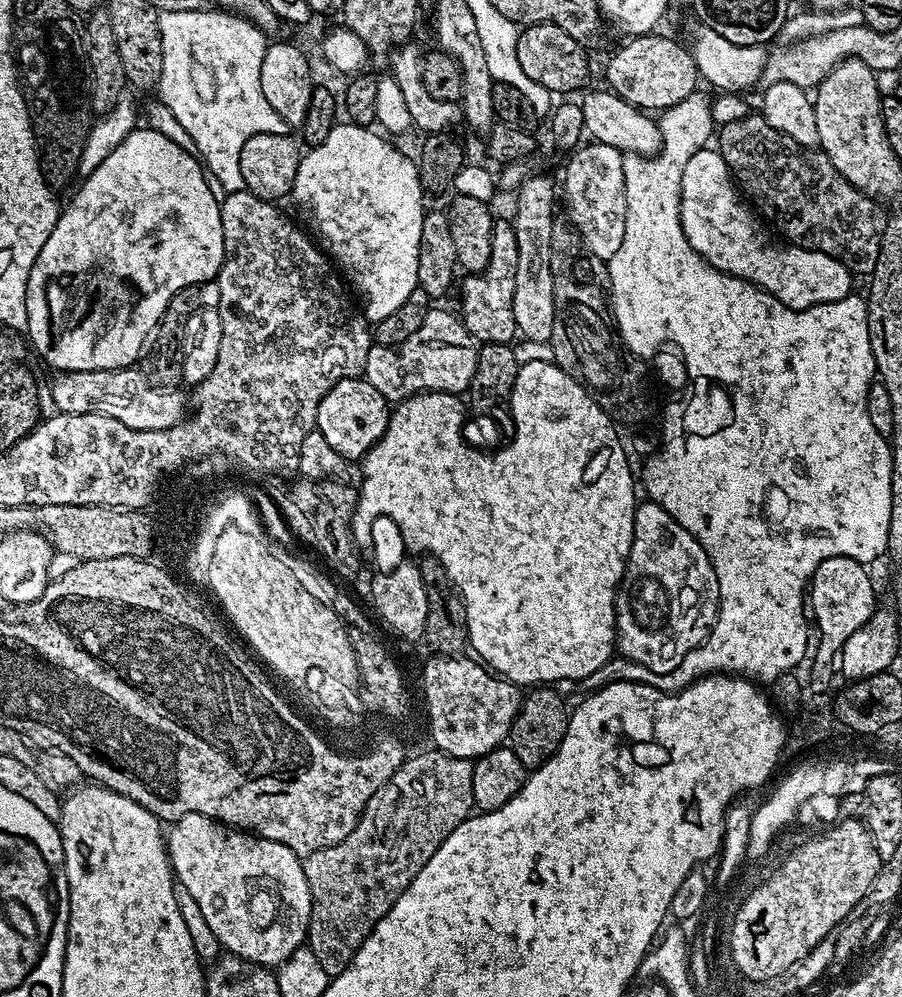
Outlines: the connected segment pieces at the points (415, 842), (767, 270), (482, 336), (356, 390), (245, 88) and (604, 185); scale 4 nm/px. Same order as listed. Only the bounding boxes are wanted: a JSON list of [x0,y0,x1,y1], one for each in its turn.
[[303,750,473,978],[680,147,854,308],[458,219,518,344],[315,378,390,462],[158,10,286,193],[562,142,626,261]]

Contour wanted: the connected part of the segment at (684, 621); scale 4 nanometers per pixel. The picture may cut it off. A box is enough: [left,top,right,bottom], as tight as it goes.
[616,502,720,673]

